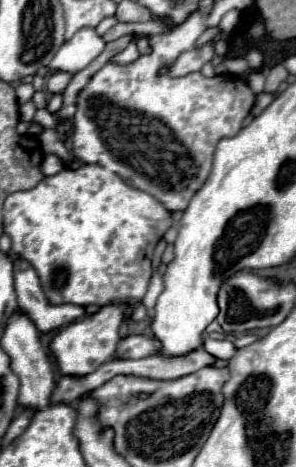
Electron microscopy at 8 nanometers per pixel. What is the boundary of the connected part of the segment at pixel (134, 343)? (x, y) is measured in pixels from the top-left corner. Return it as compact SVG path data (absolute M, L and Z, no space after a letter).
M129 335L121 339L117 345L115 357L121 359L143 359L149 355L157 355L161 351L161 343L155 337L145 337L145 335Z

